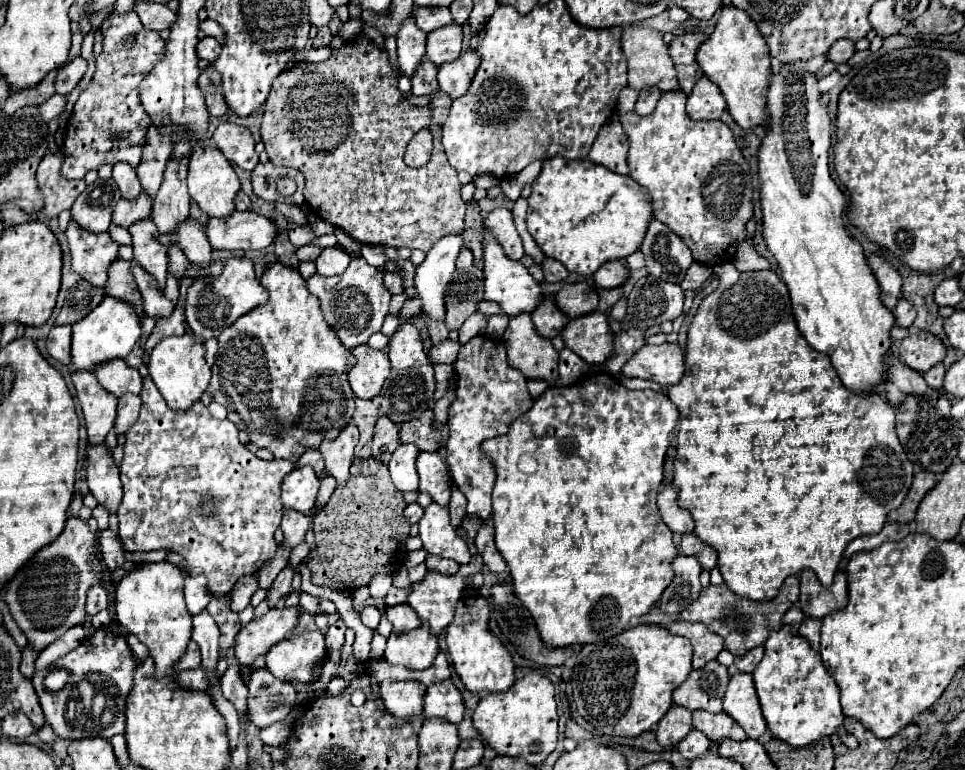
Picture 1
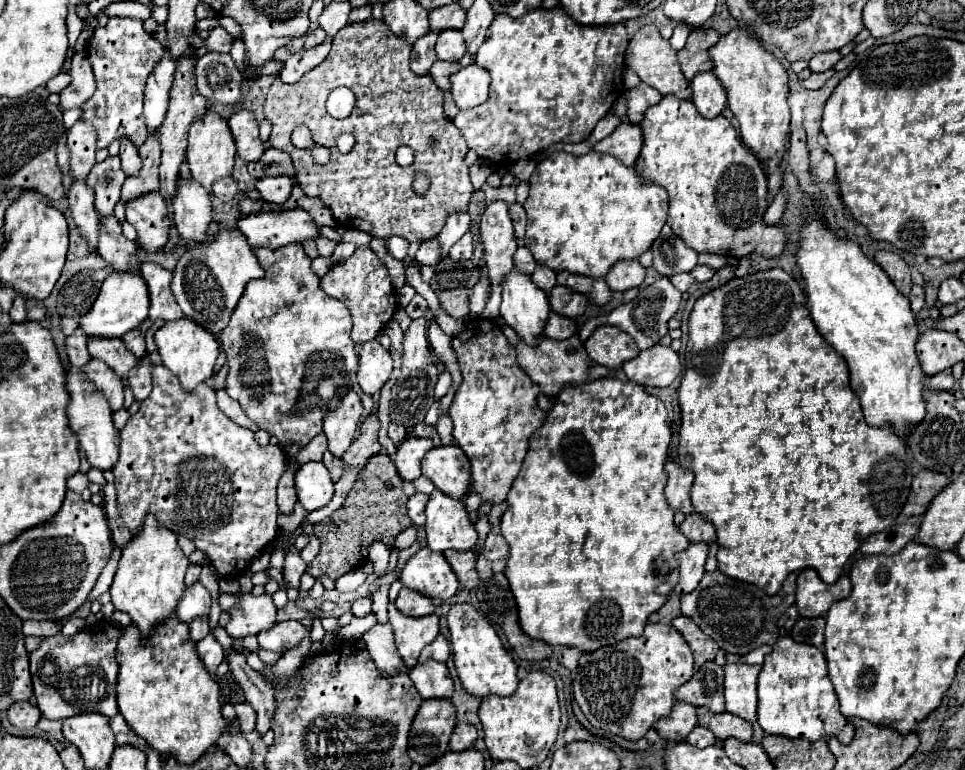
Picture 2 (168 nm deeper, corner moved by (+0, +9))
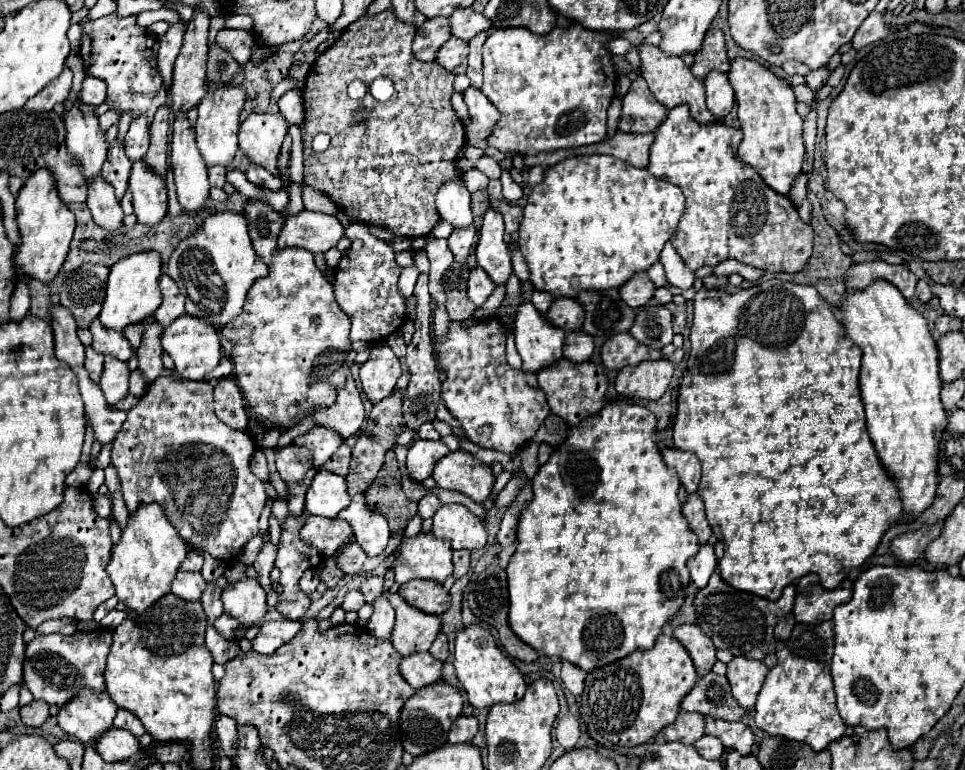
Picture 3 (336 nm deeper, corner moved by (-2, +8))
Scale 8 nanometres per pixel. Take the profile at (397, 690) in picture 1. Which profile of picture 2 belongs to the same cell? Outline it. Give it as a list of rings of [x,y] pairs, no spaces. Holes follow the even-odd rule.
[[[377,622],[377,626],[367,630],[361,638],[363,638],[371,658],[375,660],[375,664],[379,666],[379,670],[385,676],[391,676],[397,670],[403,670],[403,672],[409,670],[407,666],[403,666],[403,660],[397,654],[395,640],[393,640],[393,628],[389,622],[387,624]]]

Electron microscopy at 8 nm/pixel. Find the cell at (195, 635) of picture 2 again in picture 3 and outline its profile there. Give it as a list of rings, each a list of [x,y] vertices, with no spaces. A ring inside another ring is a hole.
[[[213,583],[207,585],[205,589],[205,595],[201,597],[201,605],[203,605],[203,611],[207,615],[207,625],[213,625],[215,619],[219,615],[223,615],[223,603],[221,603],[221,589],[215,587]]]

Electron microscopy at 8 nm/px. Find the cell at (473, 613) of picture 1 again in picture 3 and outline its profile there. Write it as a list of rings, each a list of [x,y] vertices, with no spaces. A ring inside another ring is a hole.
[[[469,625],[455,631],[455,673],[467,691],[469,703],[477,709],[493,707],[495,703],[513,703],[523,697],[527,685],[513,661],[501,653],[489,629]]]

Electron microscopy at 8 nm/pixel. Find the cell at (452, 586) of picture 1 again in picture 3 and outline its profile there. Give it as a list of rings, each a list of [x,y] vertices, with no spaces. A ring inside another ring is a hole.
[[[417,535],[399,545],[399,555],[393,565],[395,583],[403,585],[411,579],[429,579],[445,583],[453,577],[452,547],[448,539]]]

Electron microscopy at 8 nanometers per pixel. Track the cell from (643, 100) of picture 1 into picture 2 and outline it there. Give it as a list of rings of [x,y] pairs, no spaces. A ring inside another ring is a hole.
[[[639,84],[631,90],[625,92],[625,100],[627,100],[627,120],[631,124],[641,124],[643,114],[647,112],[649,106],[655,106],[663,96],[657,90],[651,90],[651,86],[647,84]]]

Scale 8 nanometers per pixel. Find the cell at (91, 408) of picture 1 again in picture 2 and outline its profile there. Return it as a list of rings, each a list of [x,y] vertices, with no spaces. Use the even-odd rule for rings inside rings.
[[[91,360],[87,366],[87,376],[89,380],[95,382],[95,386],[107,396],[107,400],[111,402],[111,410],[117,412],[119,408],[123,408],[123,378],[117,376],[105,362],[101,360]]]

